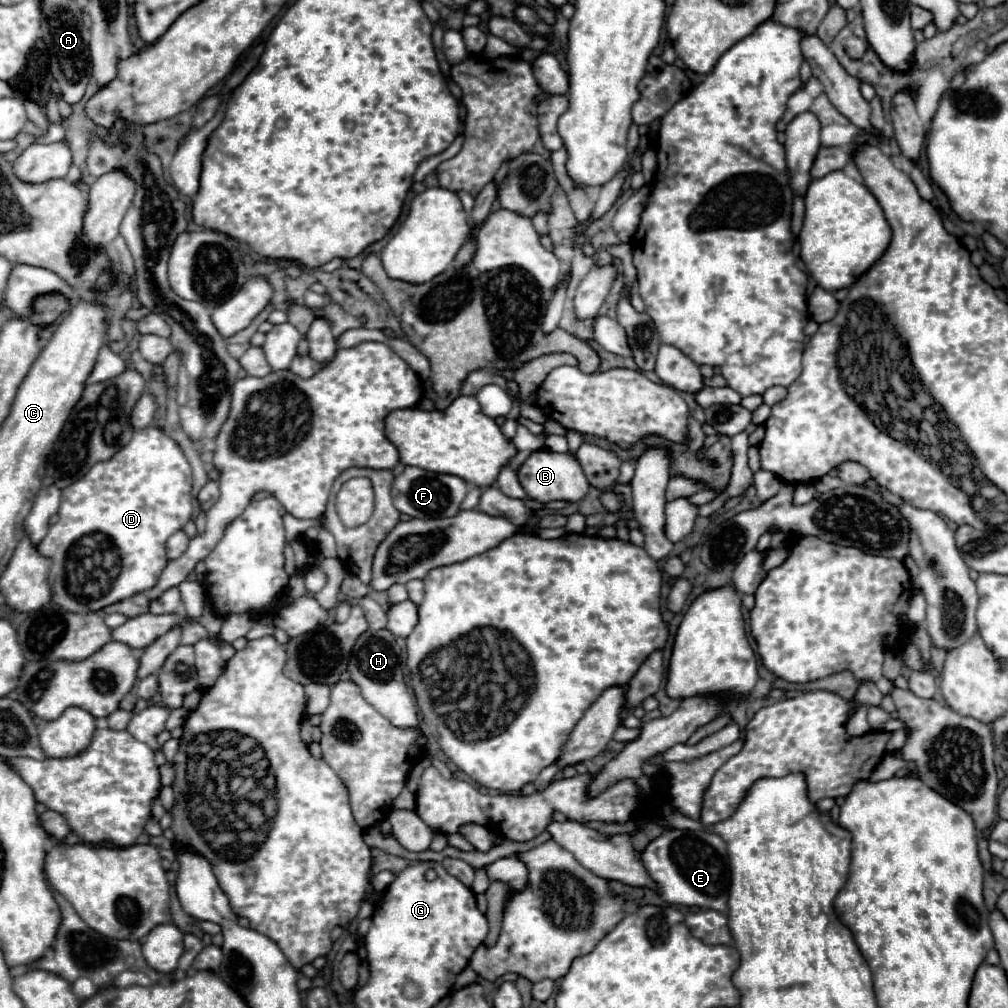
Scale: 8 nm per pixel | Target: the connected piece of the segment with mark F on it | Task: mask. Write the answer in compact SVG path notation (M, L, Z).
M405 467L405 471L393 481L393 505L415 519L437 519L437 517L453 517L461 509L461 501L467 493L467 483L455 475L431 473L419 467Z

